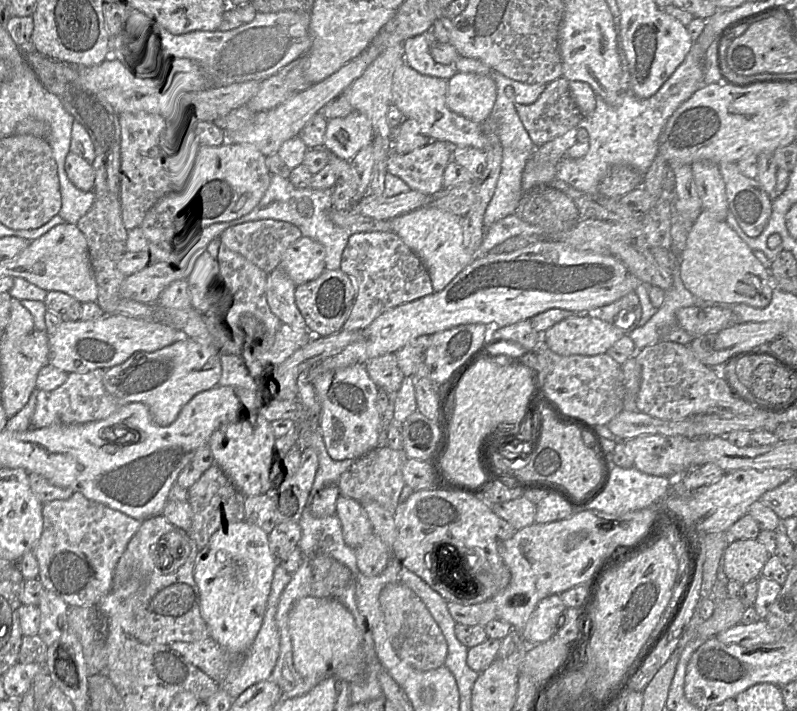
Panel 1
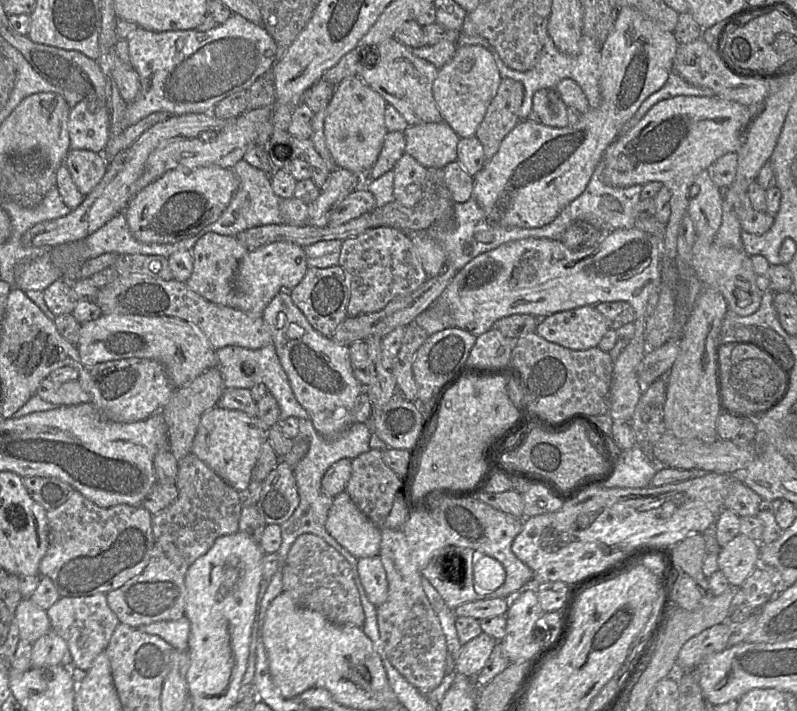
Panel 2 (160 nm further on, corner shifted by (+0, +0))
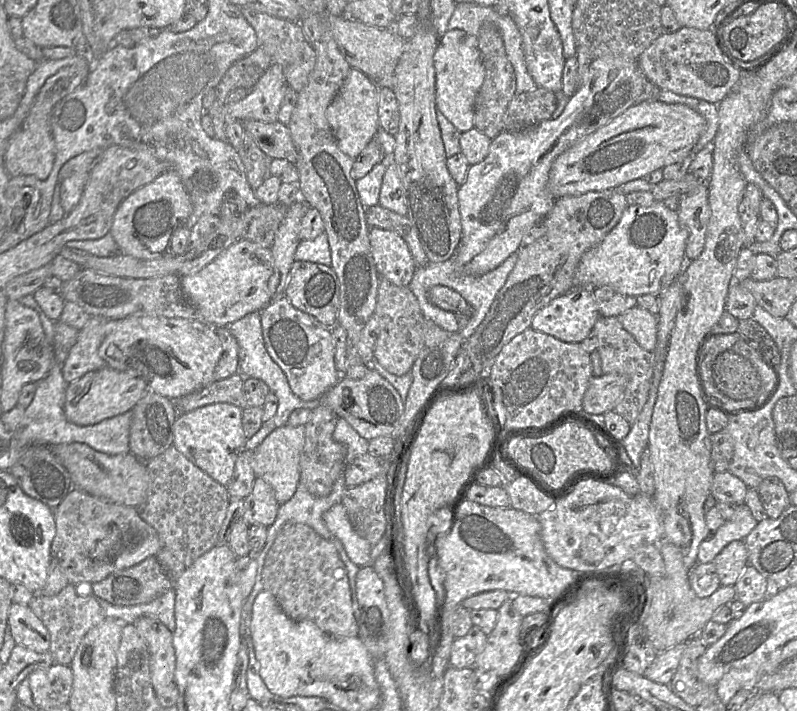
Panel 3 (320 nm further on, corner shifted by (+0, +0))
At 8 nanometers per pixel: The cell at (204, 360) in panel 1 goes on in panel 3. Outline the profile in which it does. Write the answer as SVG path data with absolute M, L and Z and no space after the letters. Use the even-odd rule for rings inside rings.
M104 366L67 385L65 416L68 421L79 426L97 424L131 410L148 391L146 382L137 373Z

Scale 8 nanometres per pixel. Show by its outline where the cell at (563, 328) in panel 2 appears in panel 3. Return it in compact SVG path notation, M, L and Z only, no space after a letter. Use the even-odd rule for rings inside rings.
M576 287L554 298L533 317L531 328L563 342L581 343L600 317L590 287Z

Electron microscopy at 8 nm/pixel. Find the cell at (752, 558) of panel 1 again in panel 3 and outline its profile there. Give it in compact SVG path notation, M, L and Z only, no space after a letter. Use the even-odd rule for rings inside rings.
M743 540L725 546L712 561L722 586L734 586L748 563L748 552Z

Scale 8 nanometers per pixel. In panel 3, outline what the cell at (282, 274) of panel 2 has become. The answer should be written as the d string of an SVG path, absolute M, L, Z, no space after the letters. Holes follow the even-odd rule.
M242 240L231 244L198 272L180 277L180 281L187 299L205 322L213 326L229 326L272 302L279 274L270 248Z

